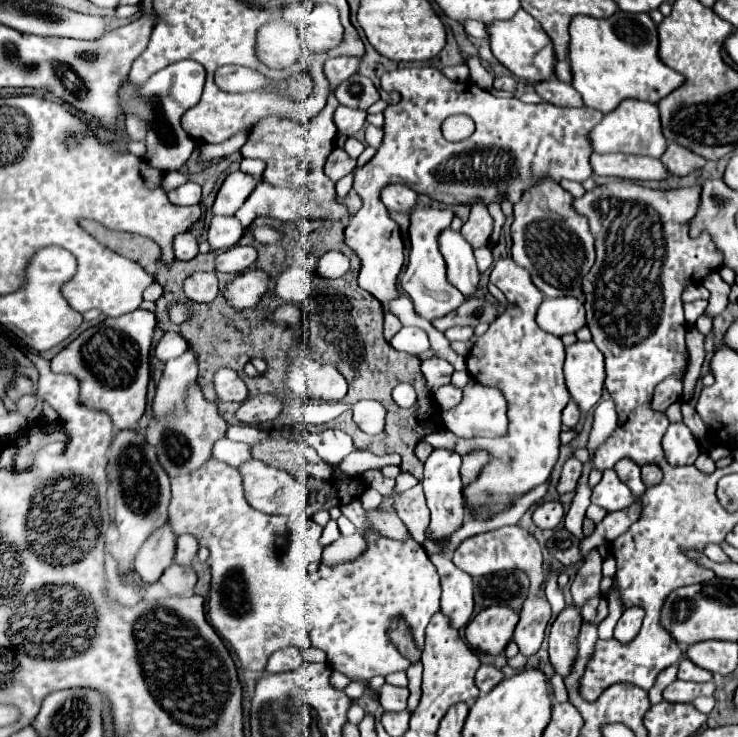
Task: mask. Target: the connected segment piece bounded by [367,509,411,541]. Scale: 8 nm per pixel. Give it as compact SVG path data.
M381 509L369 511L369 523L373 529L377 529L381 535L397 539L397 541L407 541L411 539L409 529L403 525L403 521L395 513L385 513Z

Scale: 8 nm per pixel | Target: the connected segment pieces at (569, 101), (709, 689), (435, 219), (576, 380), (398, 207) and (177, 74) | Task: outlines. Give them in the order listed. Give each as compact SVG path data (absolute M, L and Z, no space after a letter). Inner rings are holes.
M555 79L555 83L539 83L539 87L535 87L535 89L551 105L557 105L557 107L583 107L583 99L581 99L581 95L577 95L573 85L561 83L559 79Z
M675 681L663 691L665 701L673 703L691 703L695 697L711 697L715 693L715 683L689 683L689 681Z
M439 207L417 209L415 213L411 213L409 261L407 261L407 269L405 269L399 285L411 297L413 311L427 321L433 321L437 317L443 317L443 315L455 311L465 301L465 295L461 295L461 291L447 281L445 263L443 263L443 257L439 255L439 243L437 243L439 231L443 227L449 227L451 219L453 219L453 211L439 209Z
M577 341L565 347L567 359L563 365L565 385L583 413L587 413L599 399L605 381L603 353L593 341Z
M391 183L381 189L381 201L385 203L385 207L391 211L403 211L407 215L415 205L415 197L417 193L403 183Z
M177 61L177 63L157 71L155 75L151 75L139 87L135 87L127 79L123 83L123 87L119 89L119 105L121 105L123 113L135 115L147 125L147 137L145 137L147 155L145 155L145 159L153 167L157 167L165 173L177 171L181 165L185 165L185 161L193 153L197 143L183 131L181 115L187 109L191 109L195 103L199 103L201 93L203 93L203 83L205 83L203 65L199 65L195 61Z

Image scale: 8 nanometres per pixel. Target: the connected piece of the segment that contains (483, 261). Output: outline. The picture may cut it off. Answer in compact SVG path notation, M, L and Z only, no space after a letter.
M481 247L481 249L475 249L475 259L477 259L477 265L479 265L479 271L483 273L491 263L493 263L493 255L491 255L491 249L489 247Z

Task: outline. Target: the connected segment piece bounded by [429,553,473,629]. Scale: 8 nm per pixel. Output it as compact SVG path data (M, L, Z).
M431 553L429 559L437 567L441 575L441 587L443 587L443 597L441 597L441 613L449 619L451 627L461 629L469 623L473 615L473 587L471 587L471 577L457 569L451 557L447 555L437 555Z

